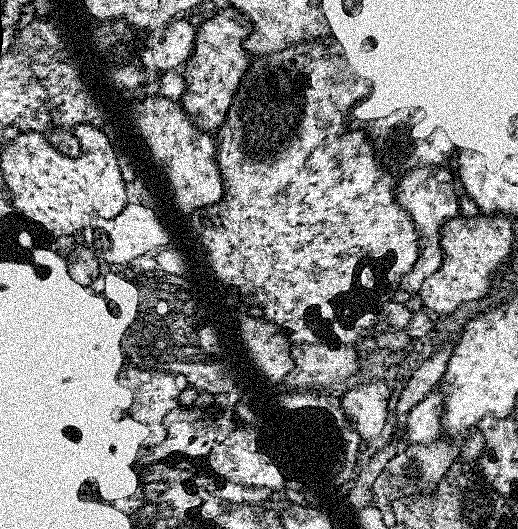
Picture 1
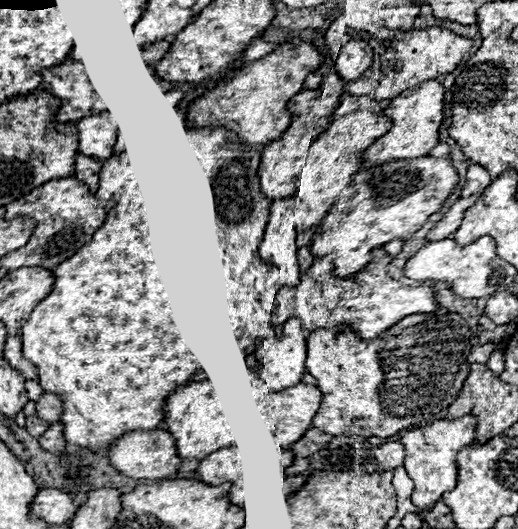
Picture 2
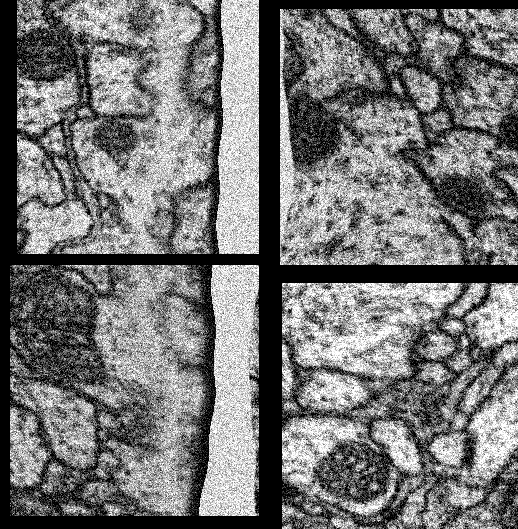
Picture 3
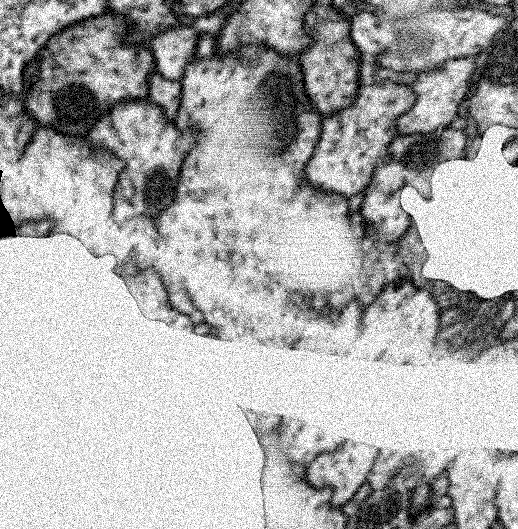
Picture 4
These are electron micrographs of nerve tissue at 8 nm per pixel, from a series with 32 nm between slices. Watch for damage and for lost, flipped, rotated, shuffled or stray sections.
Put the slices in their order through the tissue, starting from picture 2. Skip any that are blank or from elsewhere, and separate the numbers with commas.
2, 3, 4, 1

